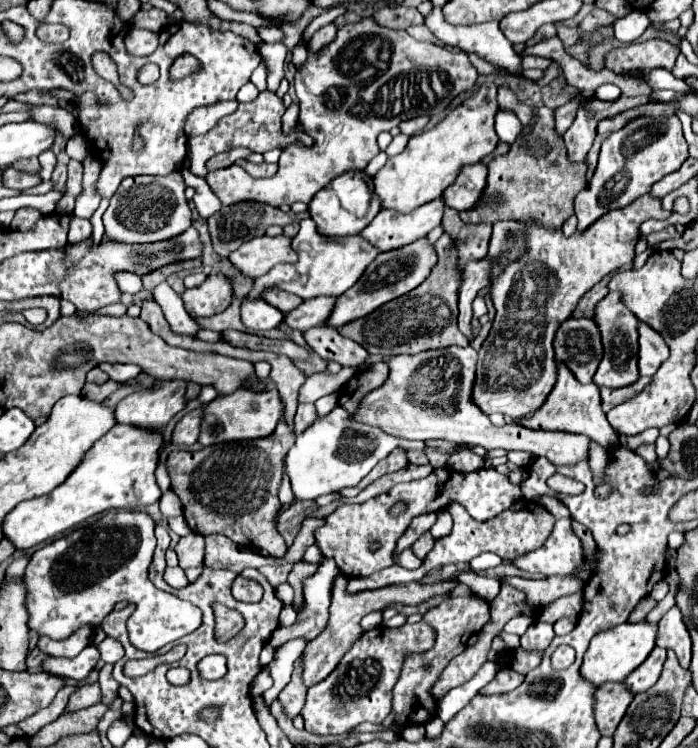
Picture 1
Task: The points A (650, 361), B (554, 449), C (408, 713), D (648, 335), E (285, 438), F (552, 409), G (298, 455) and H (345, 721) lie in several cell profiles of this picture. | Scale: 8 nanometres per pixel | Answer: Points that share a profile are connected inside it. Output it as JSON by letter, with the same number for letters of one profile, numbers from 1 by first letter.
{"A":1,"B":2,"C":3,"D":1,"E":4,"F":5,"G":6,"H":7}

